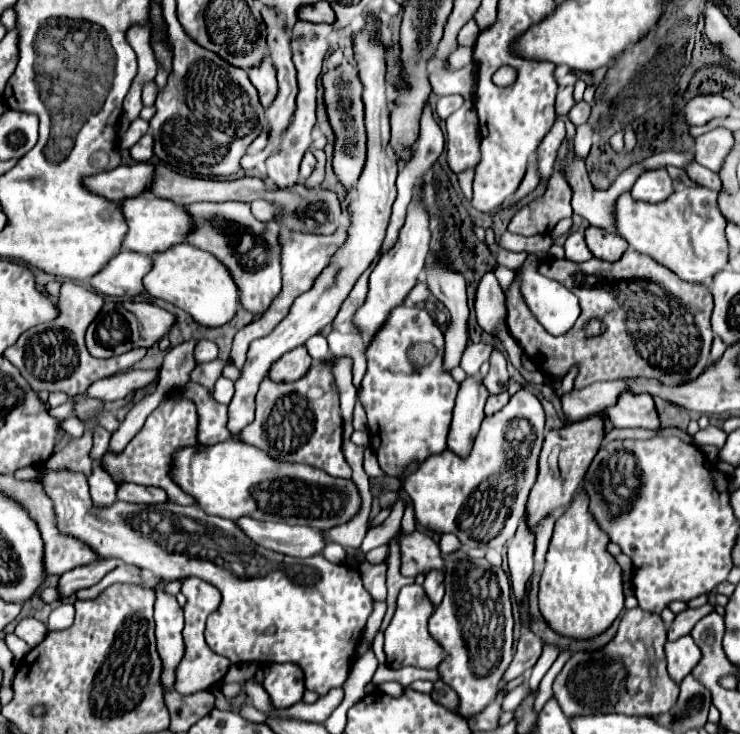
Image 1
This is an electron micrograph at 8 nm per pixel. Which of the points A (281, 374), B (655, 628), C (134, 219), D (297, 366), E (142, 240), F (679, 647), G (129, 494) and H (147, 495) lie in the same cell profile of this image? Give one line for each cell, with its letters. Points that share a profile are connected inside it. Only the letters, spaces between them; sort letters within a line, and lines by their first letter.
A D
B
C E
F
G H

